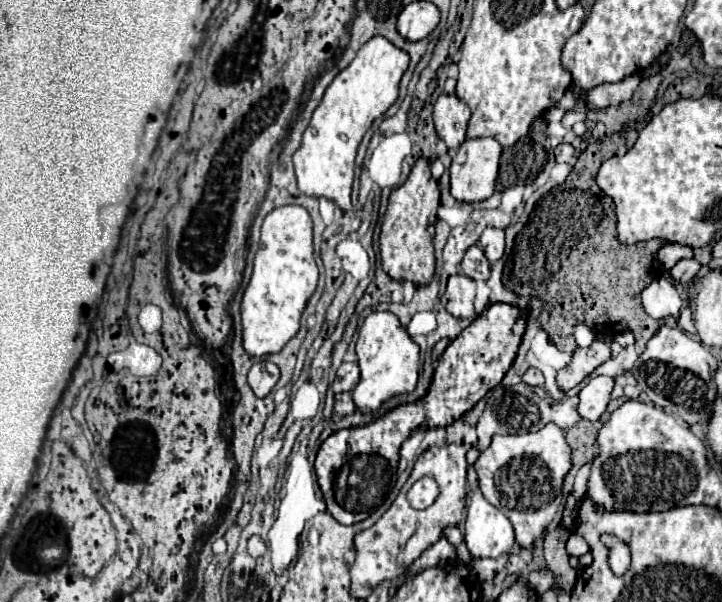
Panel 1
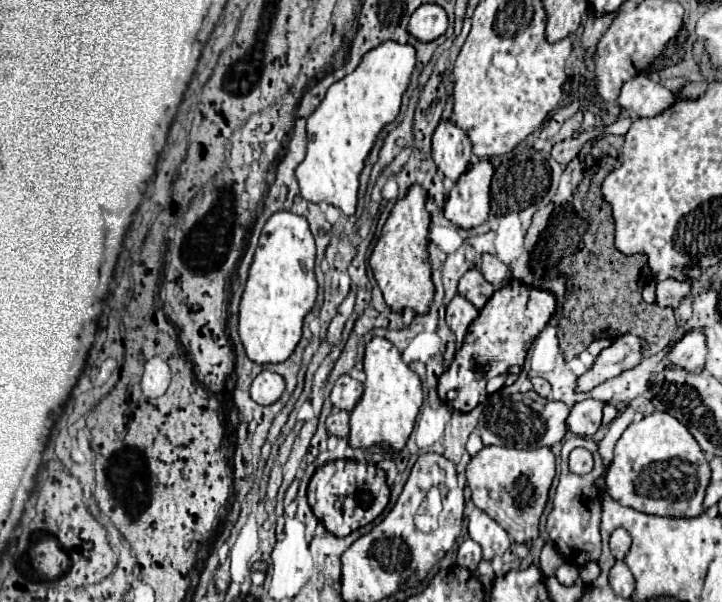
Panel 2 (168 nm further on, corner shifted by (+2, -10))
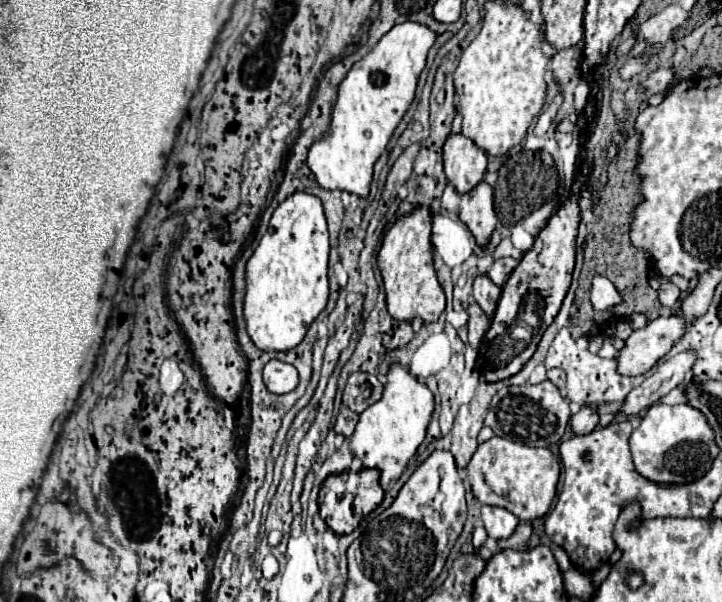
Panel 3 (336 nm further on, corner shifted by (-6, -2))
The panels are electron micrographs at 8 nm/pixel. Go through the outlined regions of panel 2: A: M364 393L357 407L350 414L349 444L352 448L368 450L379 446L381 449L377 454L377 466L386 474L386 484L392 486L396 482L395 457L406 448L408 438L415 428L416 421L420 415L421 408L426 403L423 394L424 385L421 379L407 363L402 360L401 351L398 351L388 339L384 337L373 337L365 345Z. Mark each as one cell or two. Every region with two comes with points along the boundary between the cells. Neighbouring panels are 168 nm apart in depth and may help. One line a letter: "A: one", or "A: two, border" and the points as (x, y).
A: one

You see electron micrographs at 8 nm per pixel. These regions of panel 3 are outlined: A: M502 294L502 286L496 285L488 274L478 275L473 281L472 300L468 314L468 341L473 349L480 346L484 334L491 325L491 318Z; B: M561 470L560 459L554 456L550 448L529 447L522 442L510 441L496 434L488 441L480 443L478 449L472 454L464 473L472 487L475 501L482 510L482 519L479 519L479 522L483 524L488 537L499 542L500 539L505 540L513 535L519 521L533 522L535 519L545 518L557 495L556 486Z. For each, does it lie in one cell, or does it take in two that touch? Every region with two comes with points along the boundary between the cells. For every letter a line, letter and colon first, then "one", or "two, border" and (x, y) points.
A: two, border (472, 299), (481, 308), (490, 318)
B: two, border (479, 505), (482, 503), (501, 506), (509, 510), (519, 520)

